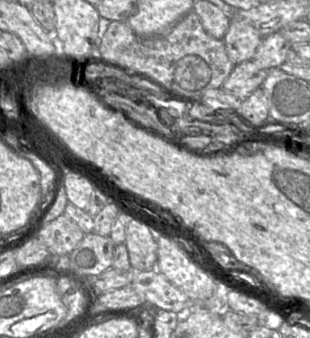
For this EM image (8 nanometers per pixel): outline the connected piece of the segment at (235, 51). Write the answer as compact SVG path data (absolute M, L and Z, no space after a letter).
M231 19L223 38L228 57L234 65L252 60L261 40L258 31L243 19Z

